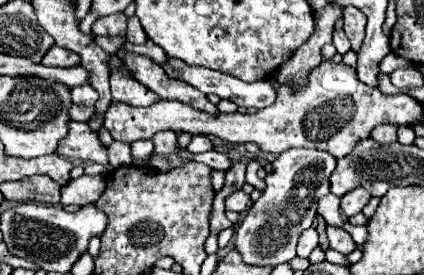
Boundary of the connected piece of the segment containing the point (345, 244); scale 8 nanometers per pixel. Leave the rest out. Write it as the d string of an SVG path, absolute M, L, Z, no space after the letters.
M326 226L326 236L328 236L328 244L330 248L342 252L342 254L348 254L356 248L354 240L350 238L350 234L344 230L344 228L334 228L334 226Z

